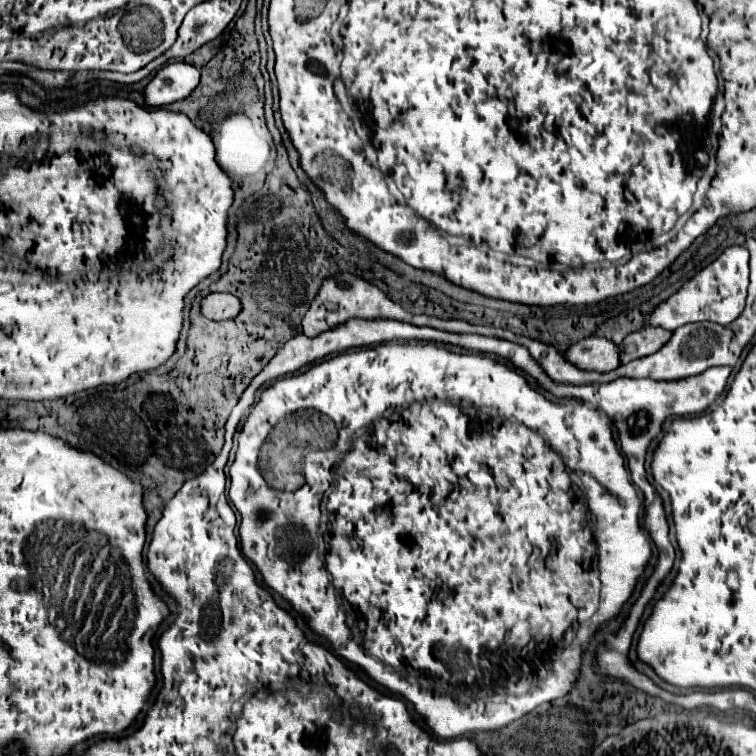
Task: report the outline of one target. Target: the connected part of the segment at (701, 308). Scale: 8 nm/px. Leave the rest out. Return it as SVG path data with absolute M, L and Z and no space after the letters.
M731 246L727 248L713 264L703 268L693 280L689 280L677 294L673 294L667 302L659 304L649 318L649 326L661 326L665 330L677 330L689 322L717 322L717 324L731 324L745 308L749 286L749 252L745 246Z

